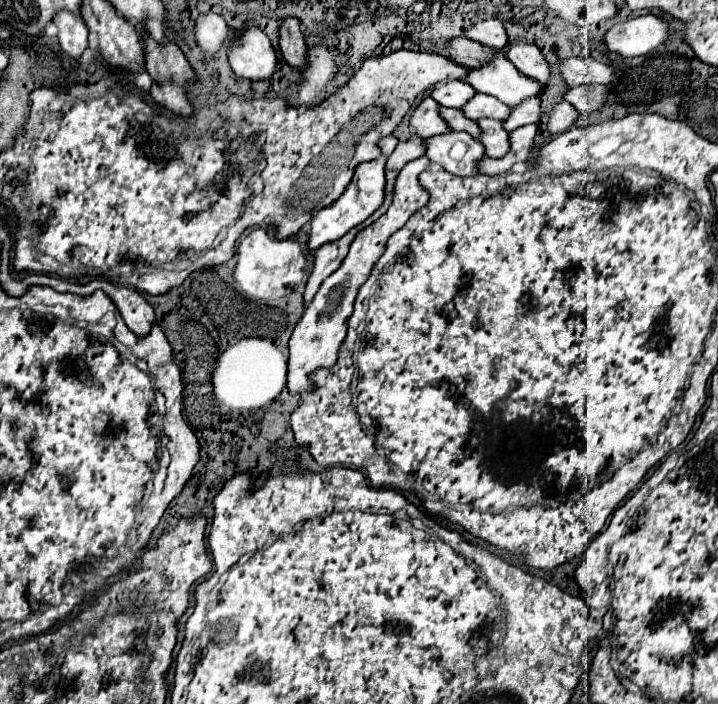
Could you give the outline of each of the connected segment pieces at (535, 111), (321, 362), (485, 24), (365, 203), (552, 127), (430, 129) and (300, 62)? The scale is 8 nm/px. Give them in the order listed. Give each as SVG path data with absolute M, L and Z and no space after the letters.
M532 97L532 99L524 99L520 105L516 105L508 119L502 121L502 127L506 131L512 131L514 127L522 127L522 125L528 125L528 123L538 123L540 119L540 99L538 97Z
M424 155L416 161L410 161L400 171L396 185L394 185L394 199L392 199L392 205L388 207L388 211L378 221L374 221L372 225L368 225L354 237L354 243L350 243L350 251L344 257L338 271L334 271L334 275L330 275L326 279L326 283L322 283L322 287L318 289L318 295L306 307L300 323L296 325L296 329L290 337L290 359L288 359L288 389L290 389L290 393L304 395L306 391L310 391L310 379L308 379L310 371L314 371L318 367L332 367L336 363L338 347L342 345L342 339L346 337L348 317L352 315L354 299L358 295L360 285L368 279L370 267L374 267L374 261L378 259L378 255L382 255L382 251L386 247L386 239L394 231L398 231L406 223L406 219L414 211L418 211L418 207L426 205L428 195L426 195L426 191L422 191L422 187L418 187L418 175L428 167L428 163L430 161Z
M488 19L488 21L478 21L474 23L472 27L468 27L464 31L464 37L488 47L488 49L494 49L494 51L500 51L504 45L506 45L506 31L504 31L504 25L498 21L498 19Z
M388 135L384 139L378 141L378 147L382 149L380 157L374 159L374 161L368 161L368 163L362 163L356 167L356 173L348 185L348 189L342 193L342 197L332 205L332 207L326 207L322 211L318 211L312 221L310 221L310 233L308 233L308 251L314 253L316 249L320 249L322 245L326 243L332 243L336 239L340 239L344 233L348 233L354 225L362 223L364 219L368 219L380 205L382 205L382 199L384 199L384 165L386 165L386 159L388 155L394 151L394 147L398 145L398 139Z
M566 101L556 103L550 117L548 117L548 133L558 135L558 133L566 131L576 121L576 117L578 117L578 113Z
M424 95L420 99L420 103L414 107L412 117L410 117L410 127L414 127L416 135L426 139L430 135L442 135L446 131L450 131L446 127L446 123L442 123L442 119L438 119L438 103L434 103L434 99L430 99L430 95Z
M296 17L282 19L280 29L278 29L278 39L280 39L280 51L282 51L284 61L296 69L304 67L306 65L306 43L300 31L300 21Z

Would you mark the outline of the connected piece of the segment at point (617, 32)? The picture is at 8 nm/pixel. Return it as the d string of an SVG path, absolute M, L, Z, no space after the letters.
M642 15L612 25L602 43L610 53L620 57L644 57L668 39L668 23L656 15Z

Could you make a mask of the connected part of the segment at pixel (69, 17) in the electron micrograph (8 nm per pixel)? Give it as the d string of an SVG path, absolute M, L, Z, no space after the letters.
M60 9L54 15L54 25L58 27L60 49L70 57L78 59L82 51L88 47L88 27L84 25L80 15L74 15L68 9Z

